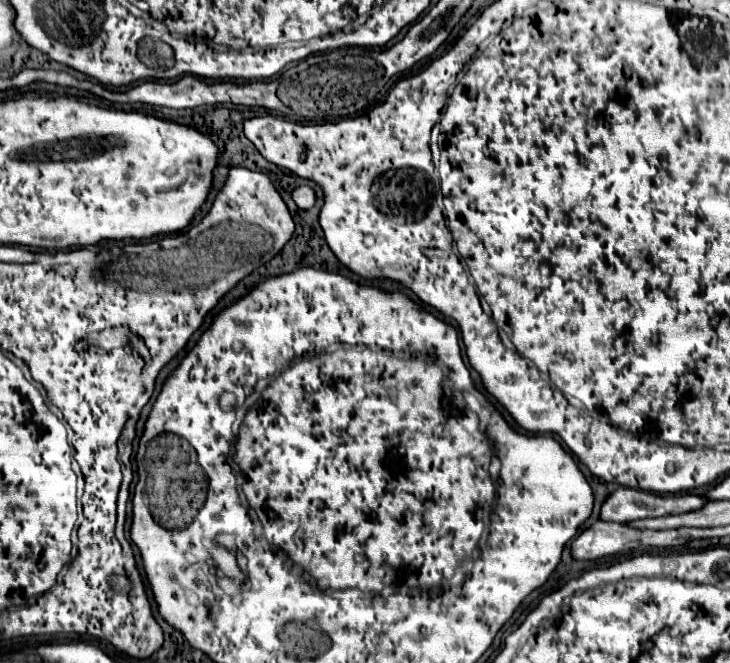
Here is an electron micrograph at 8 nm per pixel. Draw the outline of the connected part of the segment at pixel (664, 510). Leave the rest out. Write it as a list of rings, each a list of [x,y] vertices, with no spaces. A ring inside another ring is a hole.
[[[620,487],[606,497],[600,509],[602,521],[620,521],[630,523],[646,517],[662,517],[688,513],[706,505],[704,497],[698,495],[654,495],[640,489]]]

